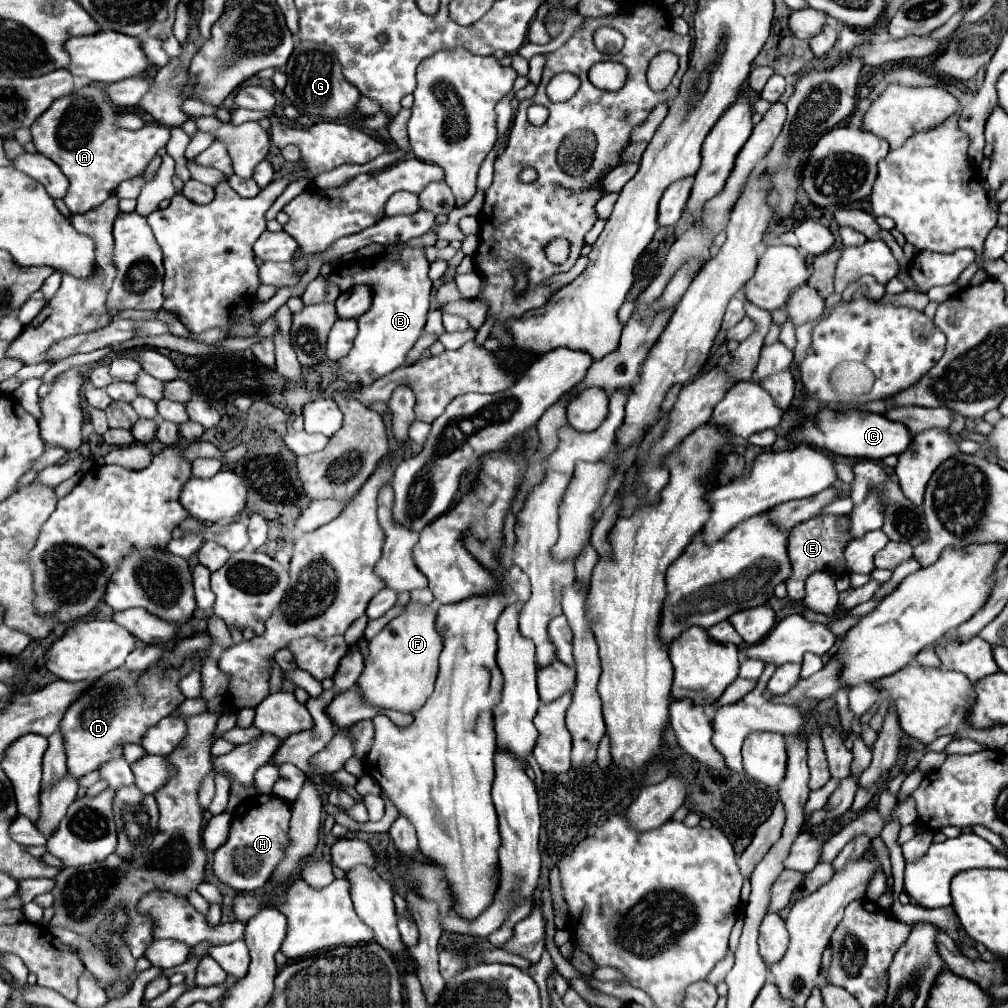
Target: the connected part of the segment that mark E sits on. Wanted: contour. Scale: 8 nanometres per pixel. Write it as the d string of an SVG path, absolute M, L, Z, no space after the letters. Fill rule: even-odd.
M815 516L811 520L805 520L803 524L795 526L789 532L787 554L789 554L789 562L791 562L791 576L787 578L785 584L787 584L787 592L789 592L791 600L803 600L805 598L805 580L807 580L809 574L813 574L817 570L835 572L833 570L835 562L845 572L843 550L845 550L847 542L851 540L851 536L847 534L847 528L849 528L847 518L839 518L839 516Z

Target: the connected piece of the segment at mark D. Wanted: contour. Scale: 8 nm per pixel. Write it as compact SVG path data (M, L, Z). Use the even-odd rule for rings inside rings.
M185 660L179 670L161 670L151 666L147 672L133 674L125 668L107 672L97 680L63 716L61 734L65 740L67 770L75 778L81 778L97 770L103 762L123 754L123 744L139 744L143 734L155 726L161 718L169 716L181 702L183 694L179 690L179 680L193 670L193 660Z

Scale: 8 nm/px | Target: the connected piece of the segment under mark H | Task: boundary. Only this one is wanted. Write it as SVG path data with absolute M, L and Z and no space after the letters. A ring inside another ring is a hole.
M257 794L257 796L245 798L235 808L235 812L233 812L229 840L215 852L215 858L213 858L213 872L215 872L215 876L223 884L227 884L229 888L233 888L235 892L253 892L253 890L263 888L267 884L267 880L271 878L273 868L283 858L283 848L287 846L289 820L291 820L291 808L289 808L289 804L285 800L279 800L279 796L273 796L273 794Z

